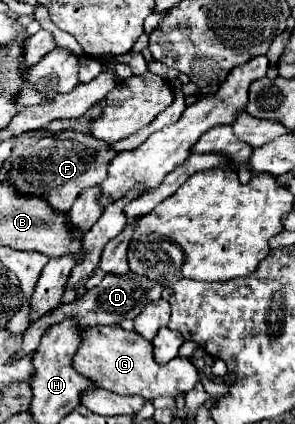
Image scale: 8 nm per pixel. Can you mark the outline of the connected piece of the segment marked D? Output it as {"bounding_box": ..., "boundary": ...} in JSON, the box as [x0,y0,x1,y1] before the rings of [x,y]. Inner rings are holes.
{"bounding_box":[18,272,164,356],"boundary":[[[130,272],[128,276],[110,276],[110,274],[106,274],[104,280],[102,280],[96,288],[92,288],[92,290],[88,290],[84,296],[76,298],[74,304],[72,304],[72,302],[70,302],[70,304],[60,304],[58,310],[48,312],[48,314],[44,314],[42,318],[30,322],[28,330],[24,332],[24,342],[22,342],[22,350],[18,352],[18,356],[36,352],[36,348],[38,348],[42,336],[46,334],[46,330],[48,330],[52,324],[62,322],[62,320],[68,318],[68,316],[74,316],[74,318],[78,320],[80,328],[84,328],[84,326],[94,326],[94,324],[120,324],[120,322],[126,320],[126,318],[132,318],[132,320],[134,320],[134,318],[144,310],[146,302],[154,302],[154,300],[160,298],[162,290],[164,290],[164,286],[162,286],[160,282],[156,282],[156,280],[146,280],[146,276],[138,276],[138,274],[134,274],[134,272]]]}

